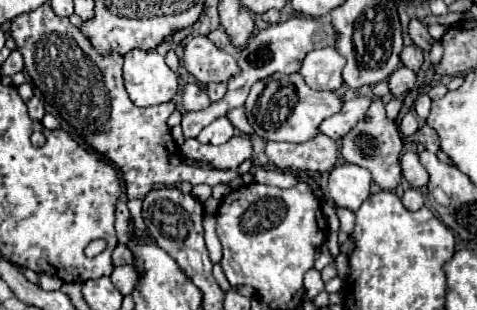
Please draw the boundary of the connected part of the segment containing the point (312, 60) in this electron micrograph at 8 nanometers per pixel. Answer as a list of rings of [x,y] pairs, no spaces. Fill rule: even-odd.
[[[334,47],[312,49],[300,67],[300,75],[310,89],[336,91],[342,85],[342,67],[346,59]]]

